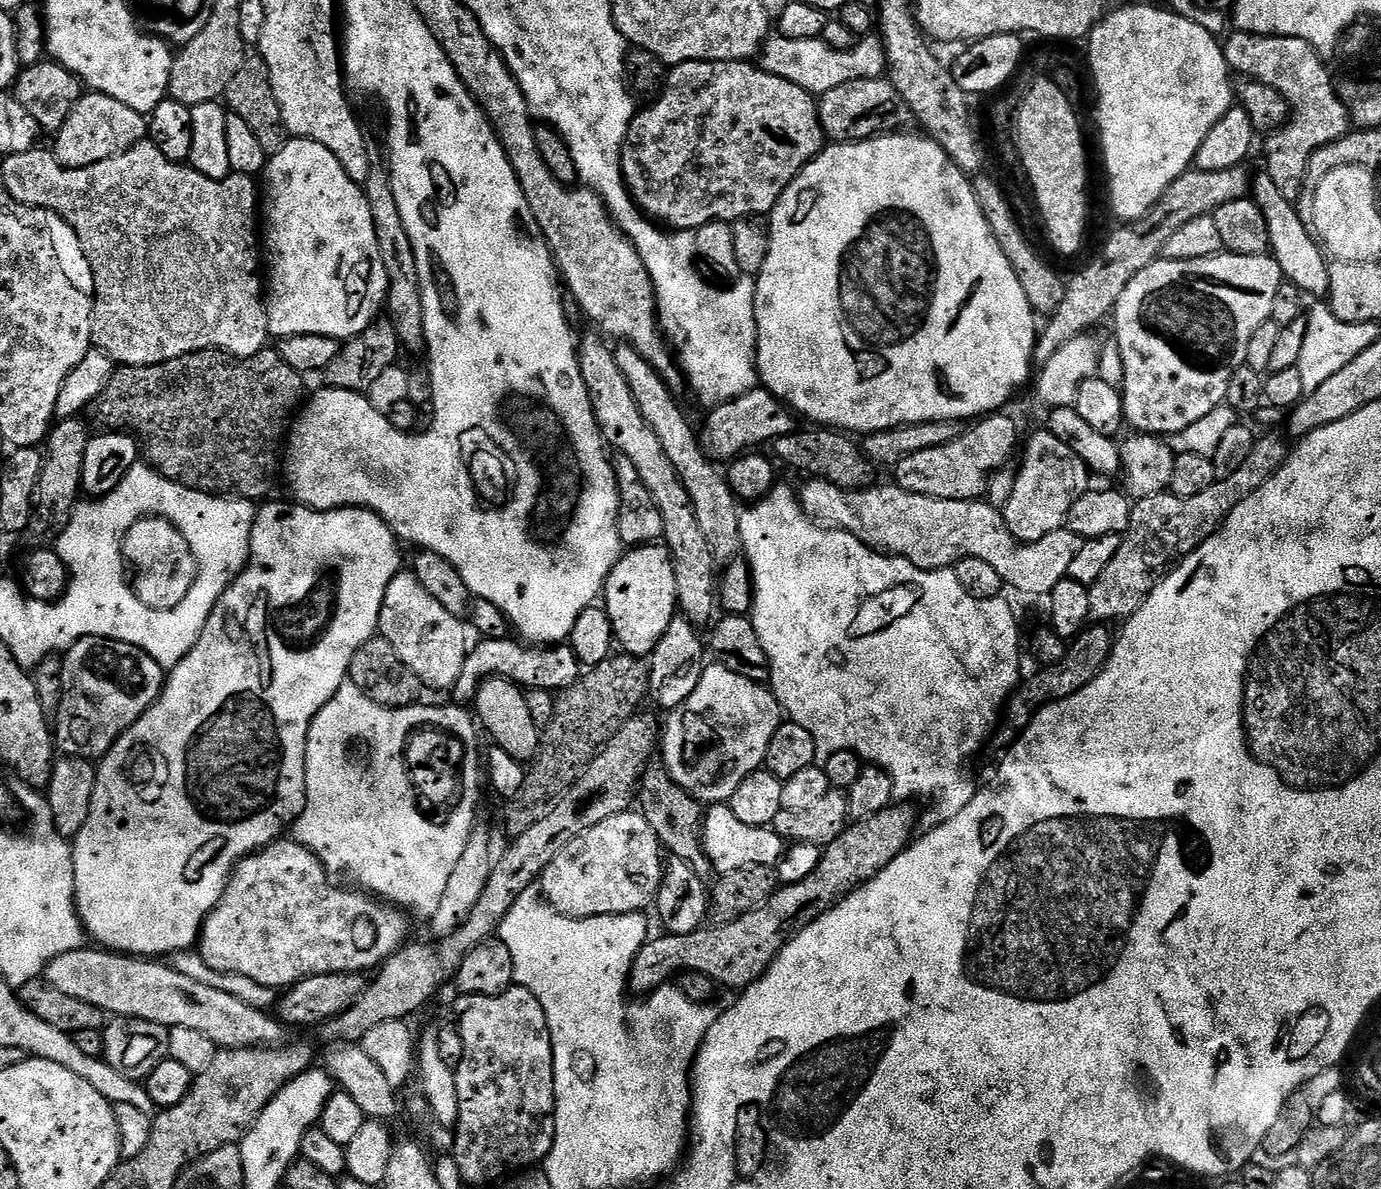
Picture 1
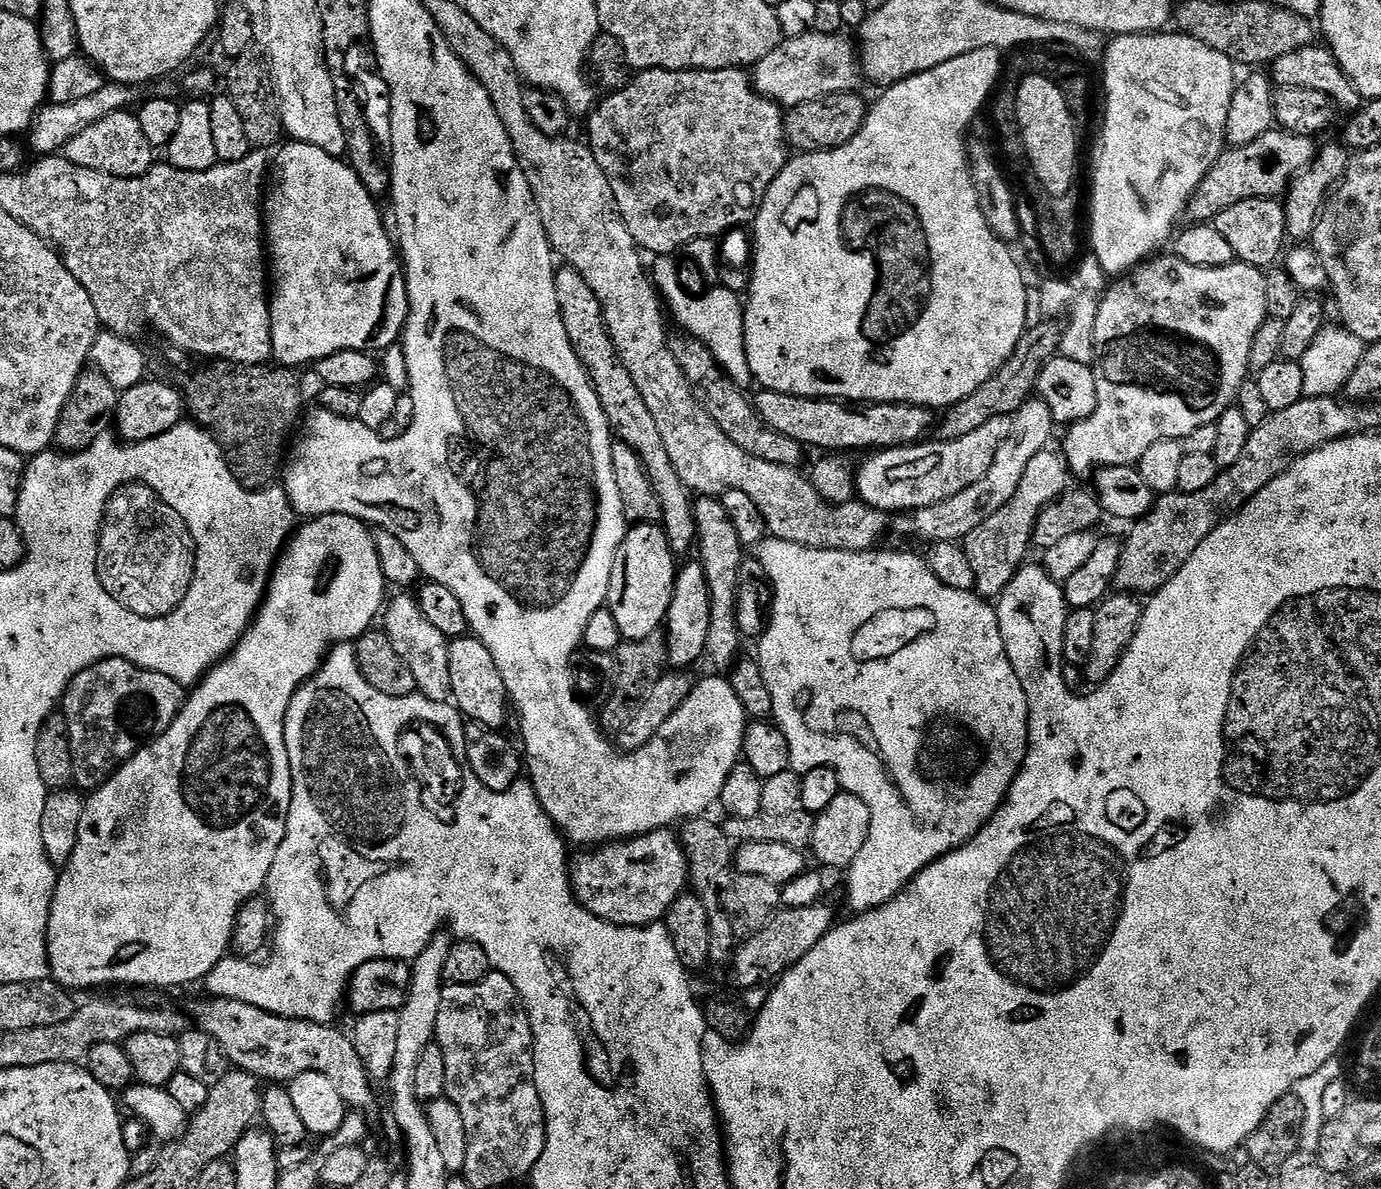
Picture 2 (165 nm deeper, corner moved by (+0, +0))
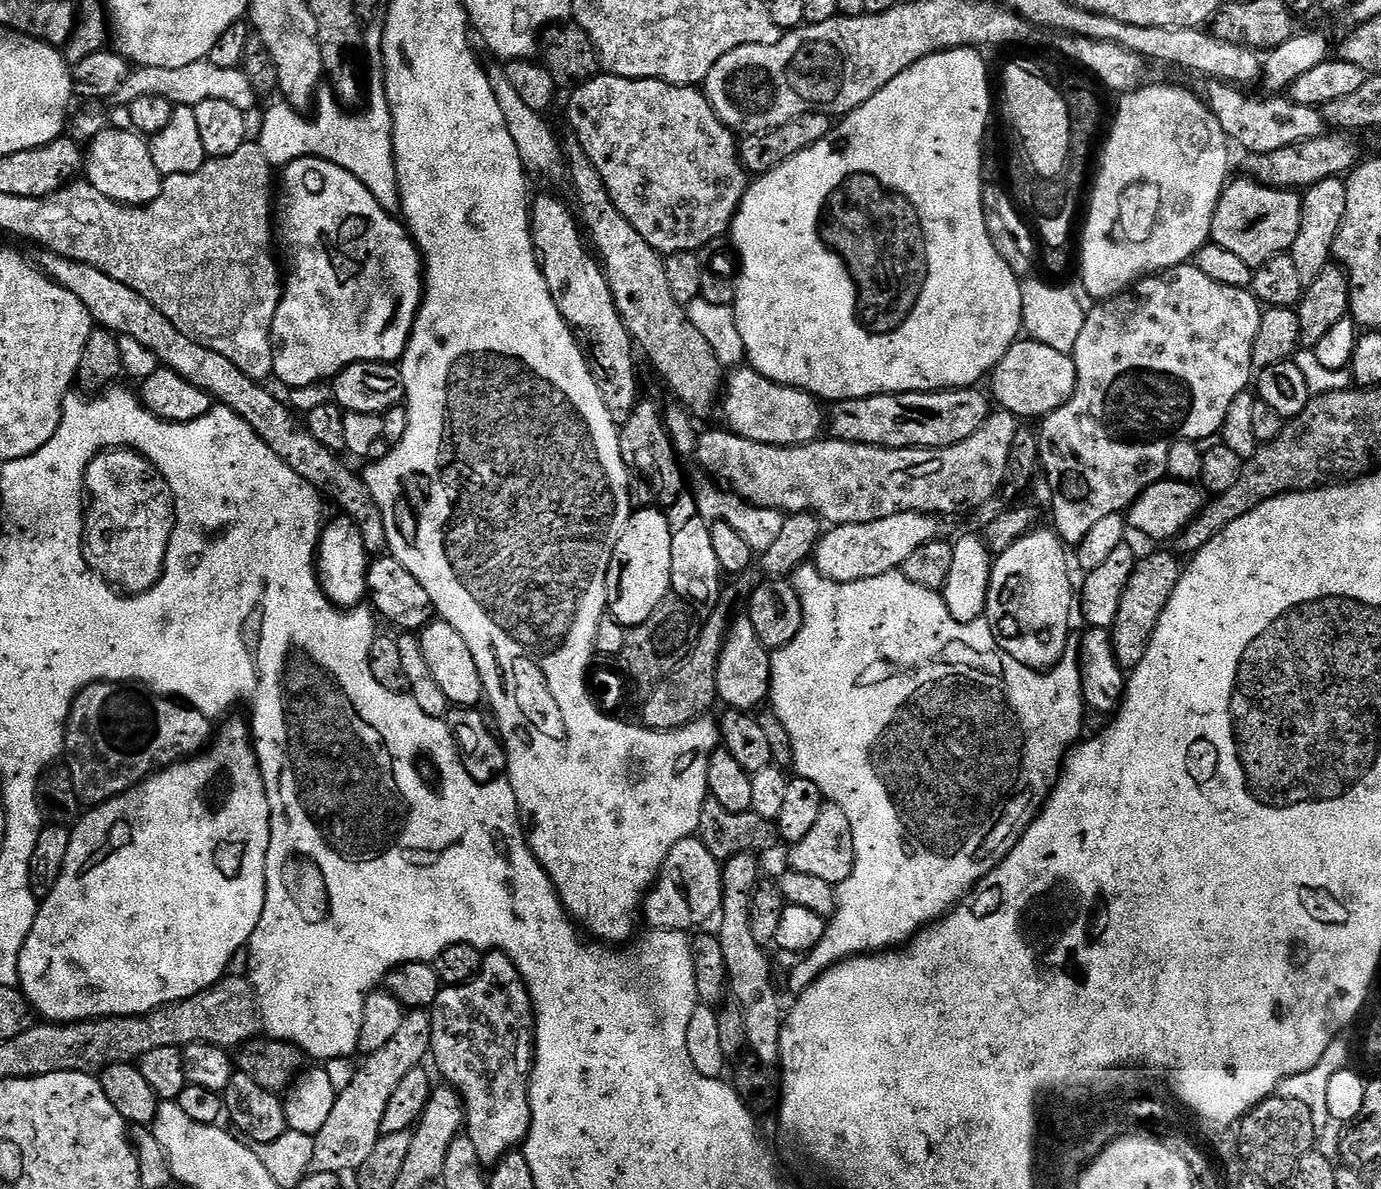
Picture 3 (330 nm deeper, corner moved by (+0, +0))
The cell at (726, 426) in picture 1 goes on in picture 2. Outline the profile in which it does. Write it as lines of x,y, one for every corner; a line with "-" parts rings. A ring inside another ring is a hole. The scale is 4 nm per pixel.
767,390
754,396
756,412
765,425
786,438
794,438
805,449
821,448
824,454
856,454
859,448
883,450
921,443
934,428
933,409
913,404
865,404
842,400
818,400
815,396
795,396

